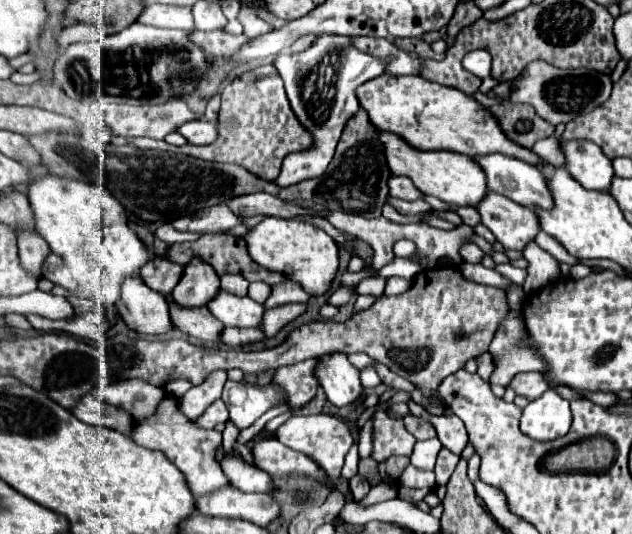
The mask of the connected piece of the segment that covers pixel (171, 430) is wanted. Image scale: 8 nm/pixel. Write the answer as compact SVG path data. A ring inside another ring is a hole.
M166 396L164 406L158 410L156 418L136 422L136 434L132 434L132 440L136 440L144 448L164 452L166 458L186 476L186 482L194 496L206 496L230 484L220 468L220 462L216 460L216 452L222 446L222 434L216 430L200 430L192 426L188 418L180 412L172 396Z

